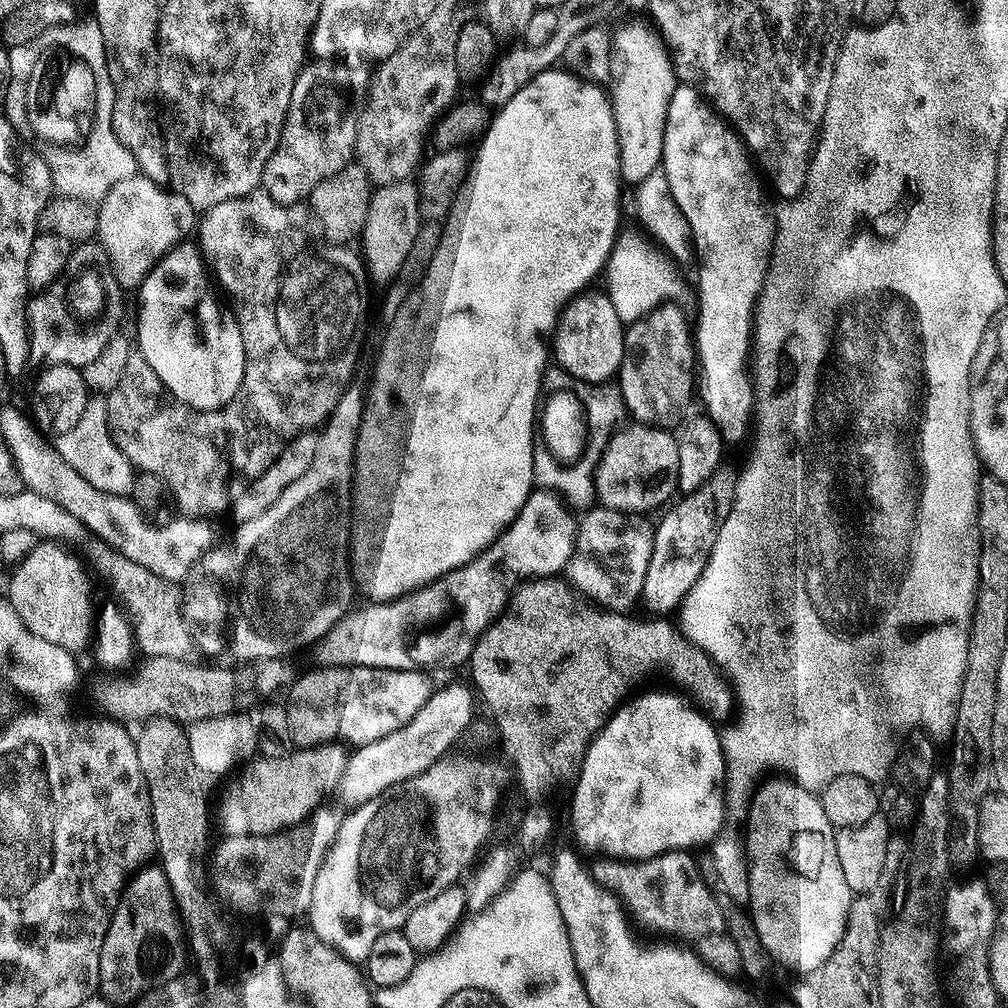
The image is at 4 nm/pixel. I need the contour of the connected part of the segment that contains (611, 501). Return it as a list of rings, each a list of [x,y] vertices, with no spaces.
[[[635,422],[625,423],[611,437],[597,463],[595,499],[603,507],[613,508],[619,512],[652,514],[648,512],[654,511],[655,508],[663,509],[669,503],[667,500],[671,498],[672,492],[677,491],[677,437],[673,433],[671,436],[670,433],[672,432],[663,427]]]

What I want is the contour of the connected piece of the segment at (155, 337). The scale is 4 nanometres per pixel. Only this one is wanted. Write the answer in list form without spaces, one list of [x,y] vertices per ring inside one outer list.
[[[178,242],[154,265],[138,289],[140,305],[136,308],[134,339],[138,355],[150,364],[160,379],[163,391],[173,401],[185,404],[196,412],[213,412],[227,406],[234,394],[238,394],[244,377],[244,347],[240,327],[235,319],[228,317],[227,320],[224,317],[212,288],[214,284],[199,247],[192,242]]]

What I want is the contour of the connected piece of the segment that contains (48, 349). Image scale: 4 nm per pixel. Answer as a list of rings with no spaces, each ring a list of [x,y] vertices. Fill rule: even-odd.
[[[84,242],[73,251],[68,259],[68,267],[49,288],[37,291],[27,301],[26,319],[28,322],[28,359],[34,365],[49,368],[55,364],[68,364],[71,368],[84,369],[117,335],[116,327],[124,316],[125,293],[118,278],[112,273],[112,263],[103,248],[96,242]]]

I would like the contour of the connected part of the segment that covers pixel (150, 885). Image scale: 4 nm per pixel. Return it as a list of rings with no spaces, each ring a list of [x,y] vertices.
[[[144,866],[132,872],[102,942],[99,995],[109,1002],[131,1002],[149,991],[153,987],[152,964],[161,964],[164,968],[172,964],[172,951],[180,940],[176,924],[178,913],[163,868]]]

